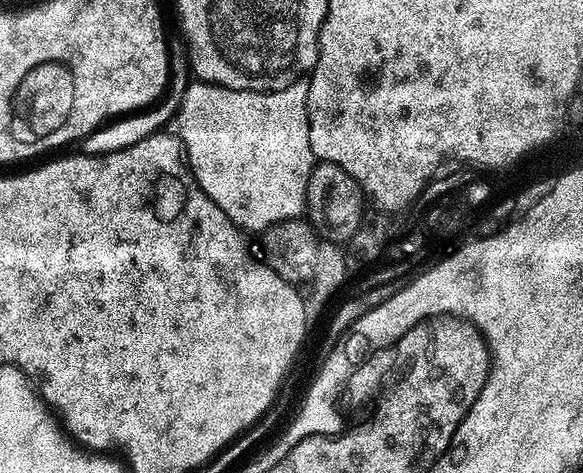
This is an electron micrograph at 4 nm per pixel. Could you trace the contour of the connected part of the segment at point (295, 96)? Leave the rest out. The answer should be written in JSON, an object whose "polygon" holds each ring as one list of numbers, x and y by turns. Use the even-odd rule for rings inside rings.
{"polygon":[[307,79,273,92,230,90,217,84,192,82,175,114,174,128,201,190,245,233,263,234,272,224,305,215,310,174,318,163,310,146]]}

